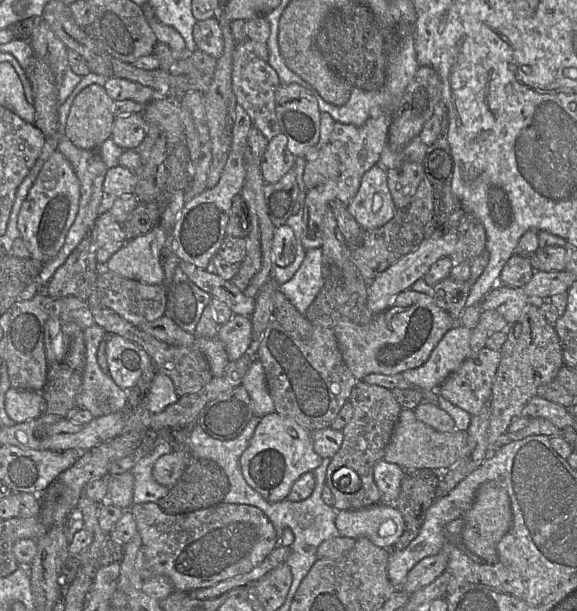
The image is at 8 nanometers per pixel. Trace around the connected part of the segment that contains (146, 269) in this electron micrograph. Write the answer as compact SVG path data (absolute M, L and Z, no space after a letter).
M175 191L162 213L160 223L150 232L128 240L104 266L106 269L115 272L125 278L134 279L147 284L162 284L164 281L164 269L161 265L161 249L164 246L168 233L173 233L175 223L186 204L184 191Z

